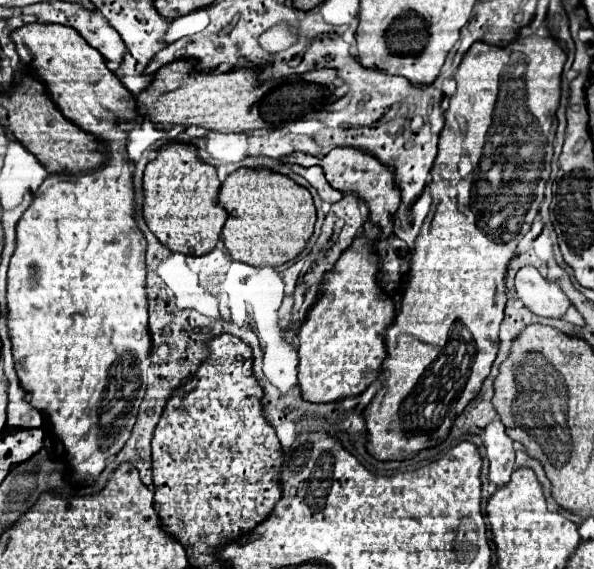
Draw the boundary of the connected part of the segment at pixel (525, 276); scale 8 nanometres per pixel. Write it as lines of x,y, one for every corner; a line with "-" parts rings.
525,266
517,272
515,290
523,306
537,316
561,318
571,306
569,298
561,292
561,288
543,278
533,266

